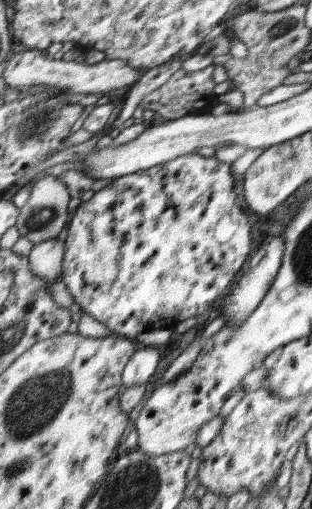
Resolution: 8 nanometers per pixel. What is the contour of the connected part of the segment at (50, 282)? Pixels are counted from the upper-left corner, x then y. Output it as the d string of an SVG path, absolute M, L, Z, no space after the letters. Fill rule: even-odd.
M56 238L34 245L27 256L30 270L47 280L48 293L51 293L56 277L60 274L64 251L65 244Z

